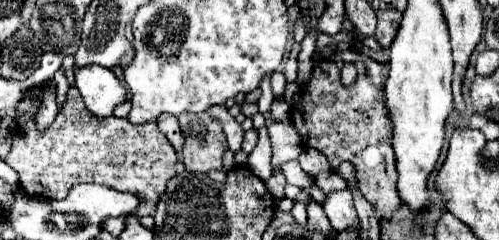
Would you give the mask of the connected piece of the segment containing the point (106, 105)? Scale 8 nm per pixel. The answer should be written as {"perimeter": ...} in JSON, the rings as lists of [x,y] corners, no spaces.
{"perimeter":[[[98,64],[76,68],[74,72],[76,88],[80,90],[84,104],[94,116],[110,116],[112,110],[124,102],[126,90],[116,80],[112,70],[106,70]]]}

